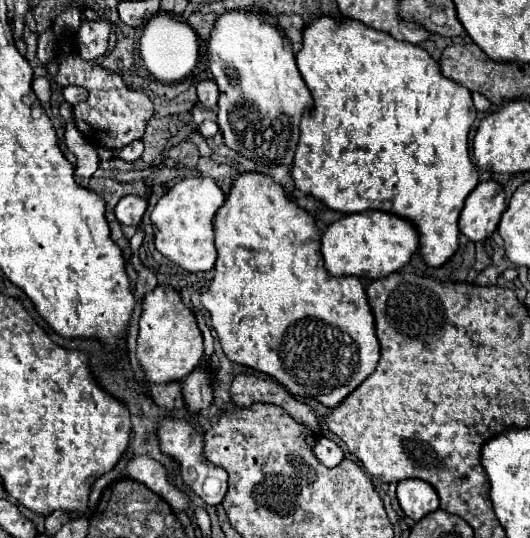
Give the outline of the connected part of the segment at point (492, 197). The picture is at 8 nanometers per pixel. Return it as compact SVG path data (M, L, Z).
M480 182L466 198L460 214L460 232L472 242L486 242L498 230L498 222L506 212L506 196L498 182Z

